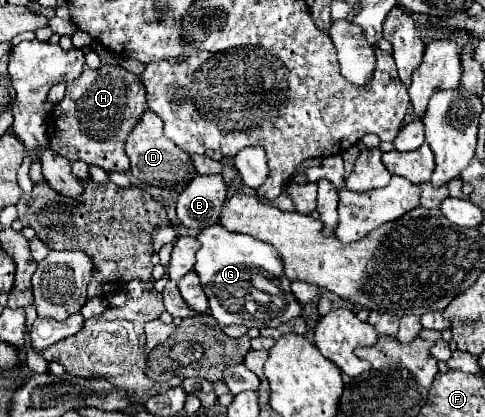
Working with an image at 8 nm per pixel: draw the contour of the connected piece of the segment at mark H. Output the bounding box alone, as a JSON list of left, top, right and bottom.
[47,66,147,172]

